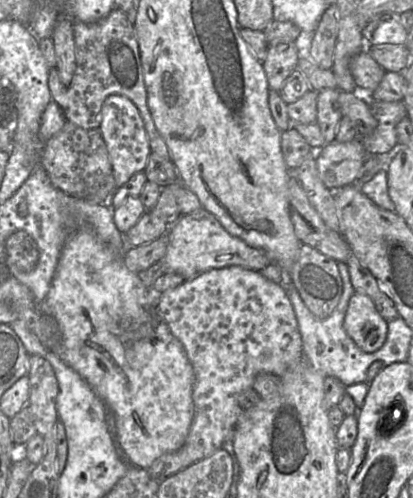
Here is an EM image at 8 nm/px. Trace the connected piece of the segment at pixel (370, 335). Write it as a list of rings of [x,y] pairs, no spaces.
[[[354,292],[349,300],[343,326],[348,336],[366,353],[379,350],[388,332],[388,322],[379,314],[373,301],[359,292]]]

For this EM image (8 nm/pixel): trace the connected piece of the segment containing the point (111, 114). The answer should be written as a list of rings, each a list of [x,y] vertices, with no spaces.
[[[111,94],[102,105],[99,130],[109,153],[117,190],[132,175],[145,169],[151,149],[144,123],[138,108],[130,99],[123,95]]]

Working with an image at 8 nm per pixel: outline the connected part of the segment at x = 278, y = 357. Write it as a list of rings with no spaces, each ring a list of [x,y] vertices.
[[[230,266],[201,273],[162,292],[158,311],[172,335],[183,345],[194,372],[194,413],[187,438],[178,450],[163,454],[146,469],[153,479],[160,482],[211,456],[222,449],[227,440],[232,440],[234,429],[243,412],[238,404],[239,394],[253,388],[258,374],[268,373],[280,378],[304,358],[304,352],[295,312],[283,285],[266,279],[257,271]]]

